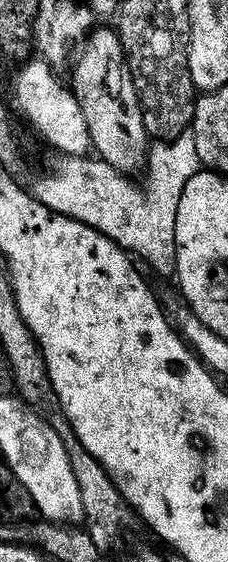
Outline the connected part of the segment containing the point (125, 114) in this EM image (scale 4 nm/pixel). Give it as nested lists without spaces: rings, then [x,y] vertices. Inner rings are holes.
[[[98,28],[87,34],[73,59],[73,66],[72,93],[80,104],[80,112],[84,112],[93,153],[121,172],[141,171],[147,157],[148,135],[117,33],[113,29]]]

